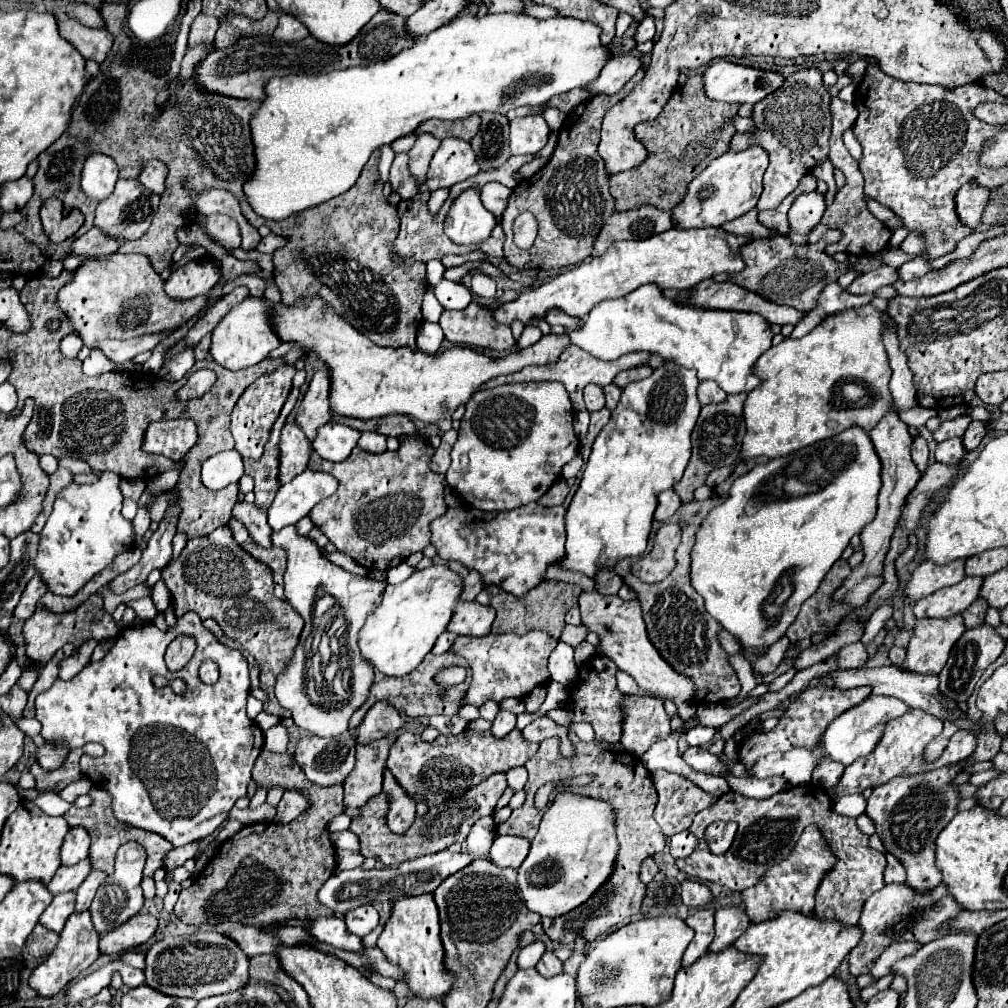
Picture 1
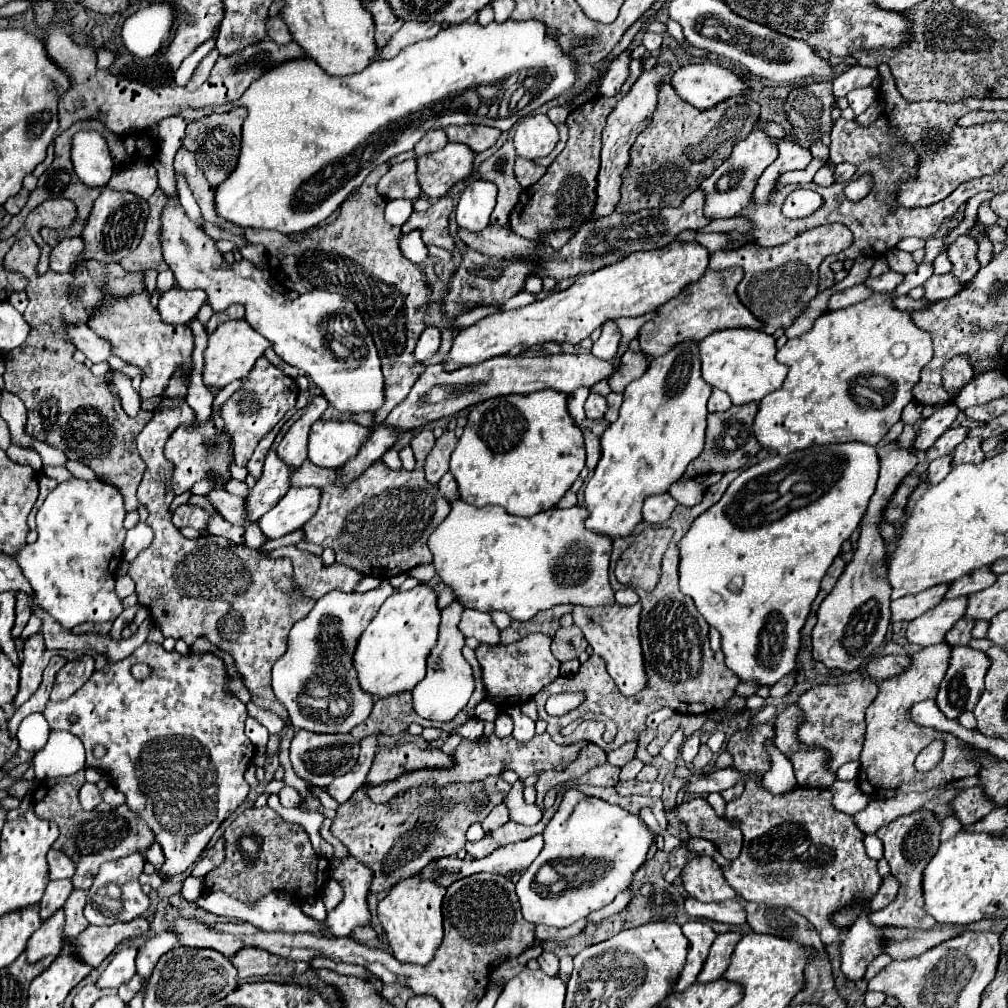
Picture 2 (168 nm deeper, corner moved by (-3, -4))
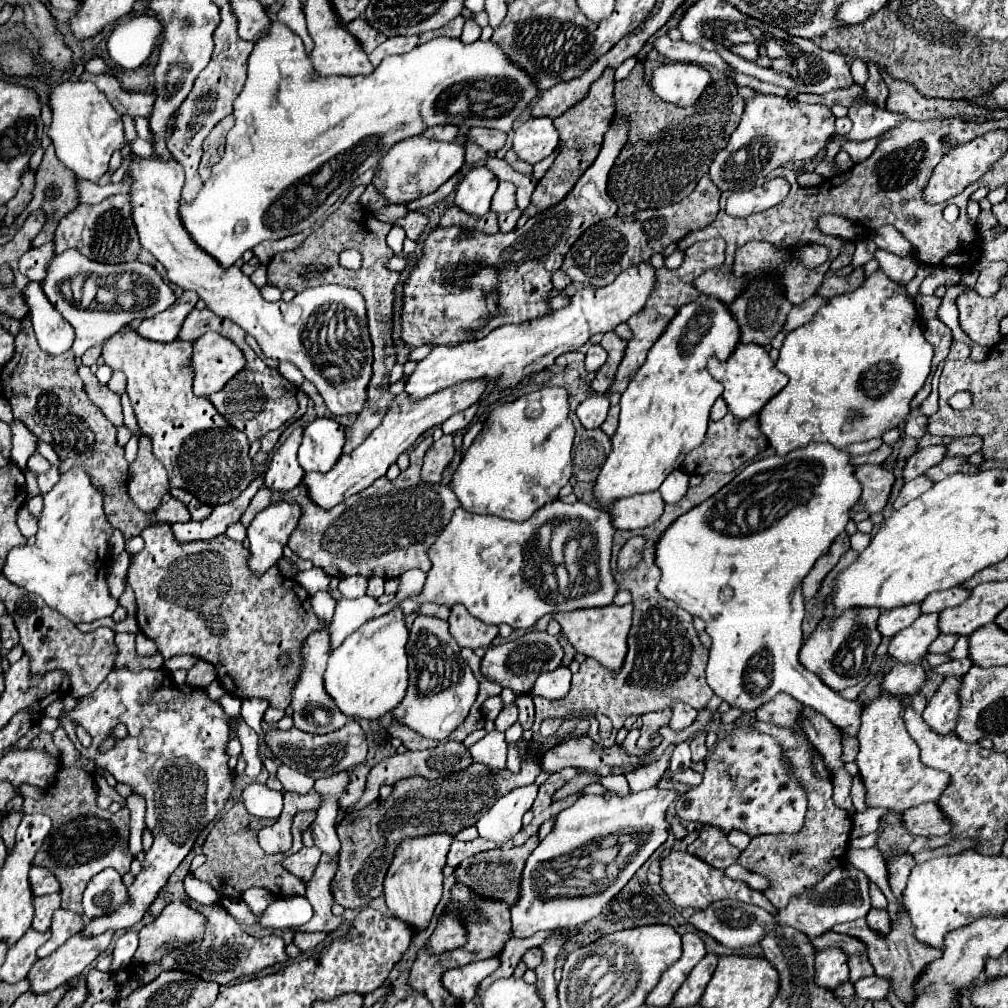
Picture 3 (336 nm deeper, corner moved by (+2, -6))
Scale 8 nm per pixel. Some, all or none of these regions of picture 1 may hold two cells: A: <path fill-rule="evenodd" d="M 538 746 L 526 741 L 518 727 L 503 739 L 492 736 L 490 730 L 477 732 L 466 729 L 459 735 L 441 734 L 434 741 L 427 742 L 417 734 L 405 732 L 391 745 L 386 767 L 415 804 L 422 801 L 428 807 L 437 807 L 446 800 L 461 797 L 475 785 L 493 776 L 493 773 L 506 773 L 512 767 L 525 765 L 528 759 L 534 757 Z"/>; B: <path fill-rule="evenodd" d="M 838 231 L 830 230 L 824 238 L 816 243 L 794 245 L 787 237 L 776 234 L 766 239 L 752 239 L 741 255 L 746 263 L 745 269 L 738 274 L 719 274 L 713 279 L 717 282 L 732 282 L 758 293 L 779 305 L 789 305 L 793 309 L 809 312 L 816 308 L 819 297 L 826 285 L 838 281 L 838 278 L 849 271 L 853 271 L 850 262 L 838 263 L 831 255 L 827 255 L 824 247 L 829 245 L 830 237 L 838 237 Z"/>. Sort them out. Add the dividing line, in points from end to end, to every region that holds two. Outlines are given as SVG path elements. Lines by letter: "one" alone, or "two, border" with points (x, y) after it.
A: one
B: one

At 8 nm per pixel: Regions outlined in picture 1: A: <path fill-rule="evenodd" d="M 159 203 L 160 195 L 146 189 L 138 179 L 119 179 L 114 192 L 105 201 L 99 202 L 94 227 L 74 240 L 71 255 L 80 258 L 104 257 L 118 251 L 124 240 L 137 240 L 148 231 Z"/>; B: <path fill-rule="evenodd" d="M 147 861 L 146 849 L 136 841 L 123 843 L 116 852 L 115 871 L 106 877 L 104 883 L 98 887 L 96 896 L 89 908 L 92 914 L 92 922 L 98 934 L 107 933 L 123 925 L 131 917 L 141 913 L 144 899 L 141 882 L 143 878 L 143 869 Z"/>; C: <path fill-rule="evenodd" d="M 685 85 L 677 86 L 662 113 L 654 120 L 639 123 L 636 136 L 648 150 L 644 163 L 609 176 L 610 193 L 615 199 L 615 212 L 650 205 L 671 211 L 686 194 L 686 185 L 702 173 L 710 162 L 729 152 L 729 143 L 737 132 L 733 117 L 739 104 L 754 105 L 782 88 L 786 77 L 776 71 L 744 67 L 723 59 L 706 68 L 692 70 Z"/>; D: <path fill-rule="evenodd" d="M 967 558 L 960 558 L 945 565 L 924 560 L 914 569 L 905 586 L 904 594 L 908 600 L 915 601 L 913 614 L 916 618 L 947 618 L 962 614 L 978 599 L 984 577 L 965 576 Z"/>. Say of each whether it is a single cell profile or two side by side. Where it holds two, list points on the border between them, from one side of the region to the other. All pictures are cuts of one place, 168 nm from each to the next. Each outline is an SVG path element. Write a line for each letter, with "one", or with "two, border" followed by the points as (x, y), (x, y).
A: two, border (94, 226), (109, 234), (123, 240)
B: one
C: two, border (704, 69), (702, 80), (705, 93), (711, 99), (738, 104)
D: two, border (965, 576), (957, 582), (937, 588), (915, 601)

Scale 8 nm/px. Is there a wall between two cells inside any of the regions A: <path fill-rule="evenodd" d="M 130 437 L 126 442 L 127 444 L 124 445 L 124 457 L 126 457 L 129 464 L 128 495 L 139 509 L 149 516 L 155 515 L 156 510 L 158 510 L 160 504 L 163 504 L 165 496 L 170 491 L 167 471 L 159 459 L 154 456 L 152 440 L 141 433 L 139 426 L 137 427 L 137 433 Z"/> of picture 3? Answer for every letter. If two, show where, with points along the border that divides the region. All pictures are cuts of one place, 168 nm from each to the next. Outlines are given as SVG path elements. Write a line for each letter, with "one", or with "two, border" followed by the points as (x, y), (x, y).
A: two, border (142, 434), (137, 441), (137, 453), (129, 466)

